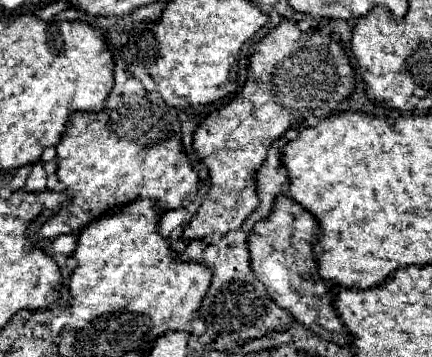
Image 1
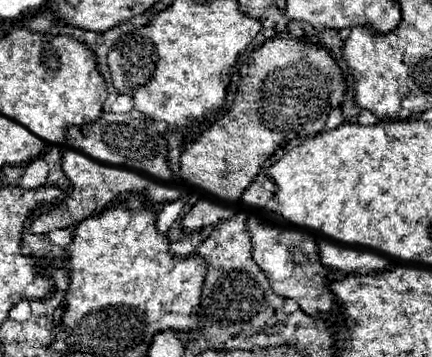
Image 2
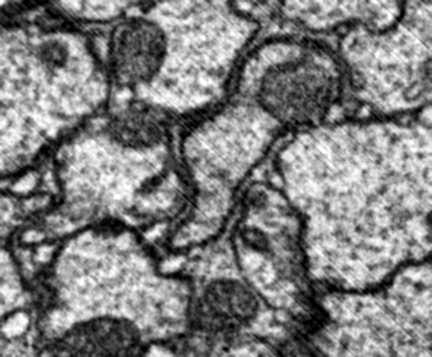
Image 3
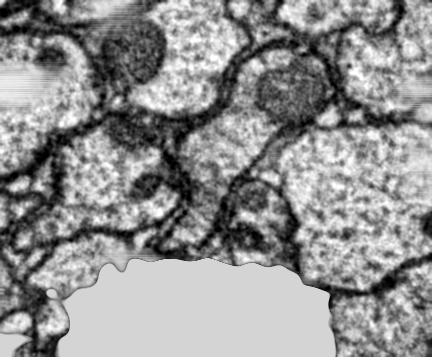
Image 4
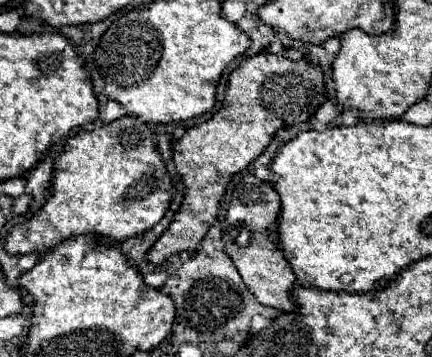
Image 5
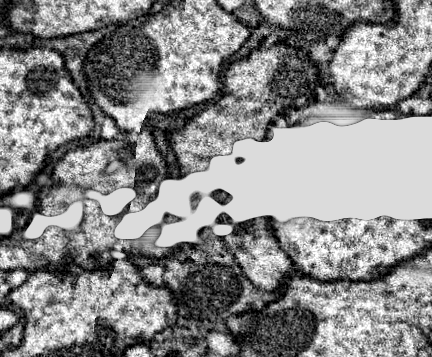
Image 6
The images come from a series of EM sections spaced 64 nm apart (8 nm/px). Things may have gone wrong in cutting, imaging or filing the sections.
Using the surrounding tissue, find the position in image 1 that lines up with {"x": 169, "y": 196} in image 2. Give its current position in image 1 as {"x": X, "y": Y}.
{"x": 162, "y": 212}

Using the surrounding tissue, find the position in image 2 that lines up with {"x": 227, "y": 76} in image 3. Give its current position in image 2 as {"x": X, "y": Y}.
{"x": 221, "y": 89}

